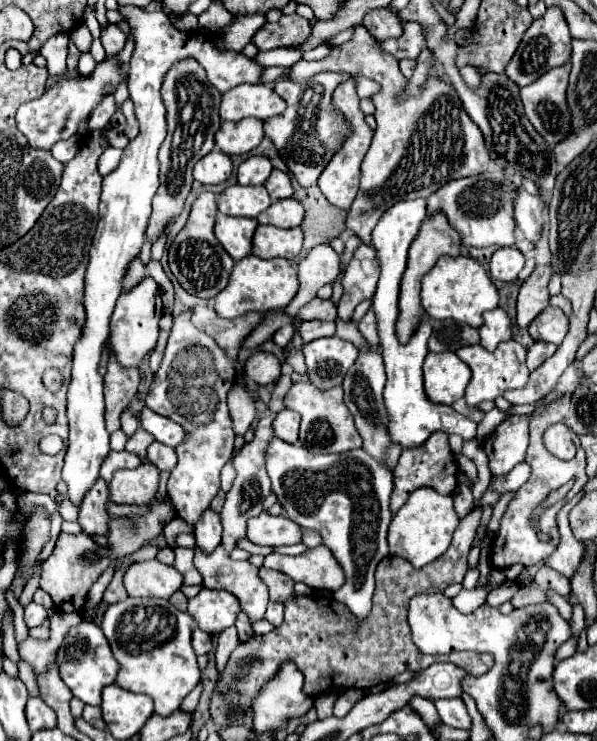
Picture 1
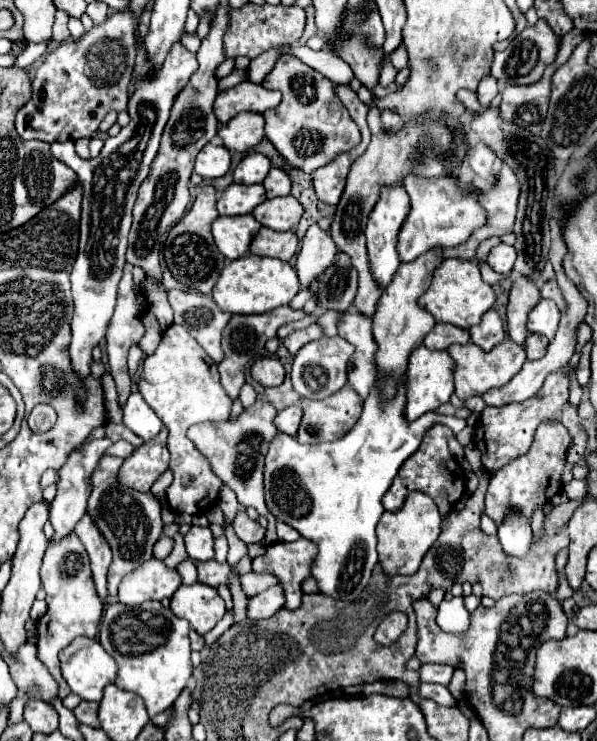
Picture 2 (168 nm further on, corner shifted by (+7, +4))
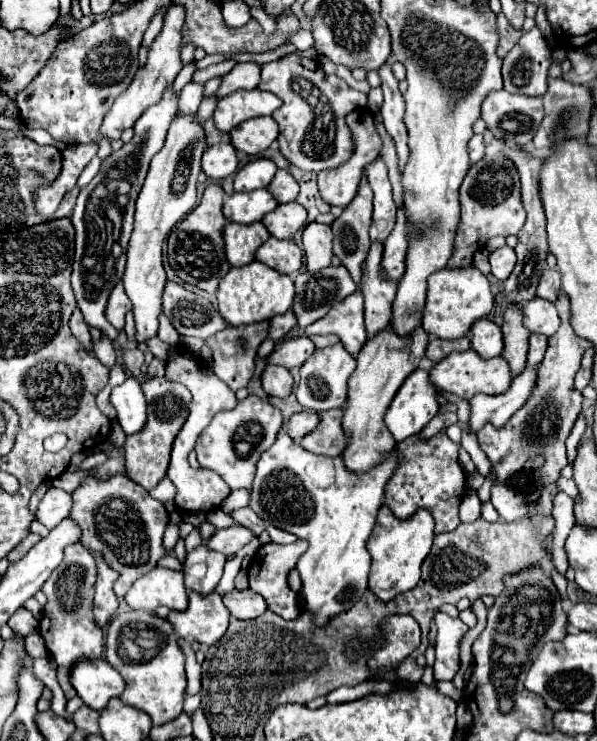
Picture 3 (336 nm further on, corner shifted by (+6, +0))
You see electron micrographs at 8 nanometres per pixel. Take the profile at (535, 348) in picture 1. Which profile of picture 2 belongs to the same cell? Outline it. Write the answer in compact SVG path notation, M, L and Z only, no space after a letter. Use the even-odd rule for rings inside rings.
M529 334L525 340L525 350L527 350L527 360L539 360L545 356L549 346L549 340L541 334Z

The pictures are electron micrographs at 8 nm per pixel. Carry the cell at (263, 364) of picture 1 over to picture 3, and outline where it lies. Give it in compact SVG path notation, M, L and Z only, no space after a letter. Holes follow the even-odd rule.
M266 366L260 380L262 380L264 392L270 396L278 396L278 398L290 396L290 392L294 388L294 380L292 380L290 370L282 368L282 366Z

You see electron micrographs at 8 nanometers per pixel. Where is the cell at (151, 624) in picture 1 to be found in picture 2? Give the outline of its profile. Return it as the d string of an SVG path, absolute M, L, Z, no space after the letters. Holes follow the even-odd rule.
M115 602L103 612L97 640L119 666L115 684L121 690L139 694L145 700L149 718L173 706L191 678L193 666L187 634L189 622L177 618L169 608L163 608L161 602L143 602L137 606Z

